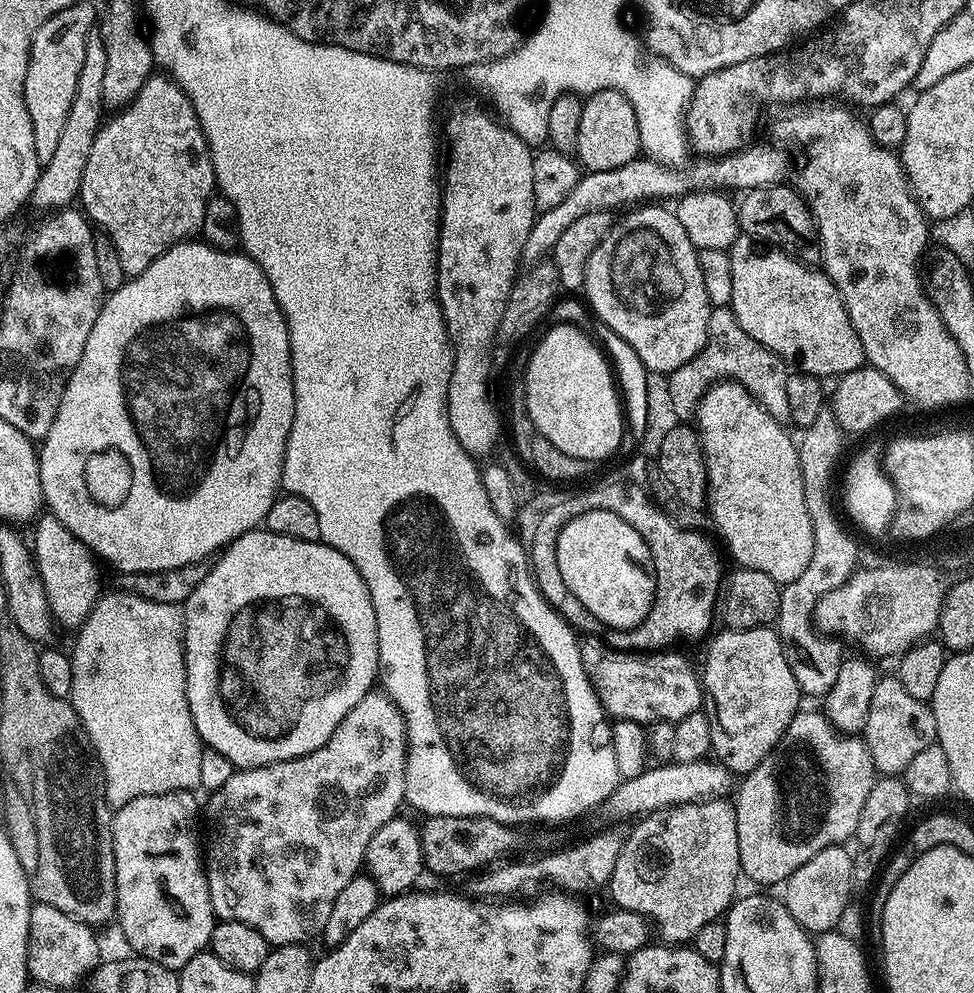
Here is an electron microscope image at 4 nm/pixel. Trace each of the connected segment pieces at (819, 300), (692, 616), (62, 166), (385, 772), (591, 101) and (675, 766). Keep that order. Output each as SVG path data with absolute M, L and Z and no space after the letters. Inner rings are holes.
M743 234L736 237L728 252L730 270L734 274L734 294L730 305L732 313L738 318L742 330L762 346L780 357L793 369L821 378L839 378L848 372L865 367L862 342L848 317L846 306L834 286L834 282L823 271L813 270L795 255L775 246L753 240Z
M604 482L597 483L595 485L597 490L604 492L604 496L608 496L608 504L588 504L588 512L594 510L606 510L610 514L618 514L618 518L622 518L622 522L626 522L630 526L634 526L634 530L638 530L638 534L642 534L642 538L646 542L646 546L652 551L652 575L656 578L655 584L655 598L650 608L650 613L636 628L629 628L623 634L612 634L607 637L606 643L612 648L619 648L622 652L658 652L661 650L668 650L673 647L672 642L678 638L694 638L702 635L710 626L712 622L712 614L714 612L714 606L718 604L718 595L722 586L722 576L720 580L720 556L716 553L716 548L703 536L700 532L691 532L688 528L679 528L650 497L647 496L648 492L645 489L629 488L629 487L609 487Z
M99 31L88 34L86 46L86 62L82 62L82 70L78 74L78 90L74 90L74 102L70 106L70 114L66 114L66 126L62 126L62 134L58 147L54 150L50 162L42 166L40 177L32 191L30 200L34 205L41 204L44 210L67 208L79 197L82 170L86 170L86 158L90 158L90 146L94 146L94 138L105 119L106 101L102 94L102 81L106 75L106 50Z
M373 690L367 692L362 698L362 702L358 702L358 706L354 706L354 710L350 710L350 714L346 714L346 718L342 718L342 722L338 726L338 730L334 730L334 734L330 734L330 738L318 750L314 750L309 756L299 756L293 760L280 760L276 764L264 764L261 768L245 768L243 770L233 771L230 782L226 782L226 786L222 786L217 792L211 793L207 797L208 808L203 809L203 819L208 819L208 848L206 844L206 855L203 857L204 866L208 873L208 889L210 890L210 902L212 903L212 911L216 913L220 920L233 920L234 922L246 922L246 926L250 926L254 930L258 930L258 934L262 934L262 938L266 938L269 946L279 946L281 944L304 944L308 942L311 936L319 937L326 926L326 918L330 918L330 910L334 906L334 898L338 898L338 893L346 886L346 882L350 882L350 878L361 875L364 868L364 855L366 854L366 846L370 846L370 838L374 838L374 834L378 834L378 830L382 830L382 826L386 826L386 822L390 822L401 811L402 805L405 803L404 798L404 765L408 758L408 733L404 726L404 715L400 713L396 703L391 700L383 691Z
M618 90L594 92L585 99L575 155L589 172L614 170L618 166L626 166L626 162L641 155L638 118L634 114L634 106L630 106L630 102Z
M705 758L698 762L681 764L673 762L649 766L642 774L638 774L638 778L621 780L606 804L607 807L612 807L612 812L616 816L640 818L650 812L677 808L679 804L703 804L705 800L723 800L729 795L727 792L731 793L733 788L733 773L715 759Z

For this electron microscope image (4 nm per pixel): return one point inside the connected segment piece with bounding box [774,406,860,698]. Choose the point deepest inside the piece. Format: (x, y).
(815, 658)

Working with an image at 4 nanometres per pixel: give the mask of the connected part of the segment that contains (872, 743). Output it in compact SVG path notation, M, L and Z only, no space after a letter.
M895 674L881 675L870 697L870 714L866 714L866 726L862 733L864 745L870 750L877 773L892 778L902 774L910 761L926 746L937 743L936 719L931 703L913 698Z

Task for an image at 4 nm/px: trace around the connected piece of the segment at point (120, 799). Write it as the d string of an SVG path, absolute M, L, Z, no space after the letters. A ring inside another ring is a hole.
M127 590L105 591L92 612L80 625L76 636L76 649L71 649L72 669L74 670L74 682L72 683L72 695L70 703L75 708L82 726L92 743L92 749L100 760L104 771L104 785L106 786L106 798L113 809L118 809L126 802L130 802L135 796L149 796L150 794L166 794L167 792L182 792L192 790L199 785L198 761L202 759L202 745L200 735L190 714L188 705L188 691L186 690L186 670L184 669L184 610L179 604L159 604Z

